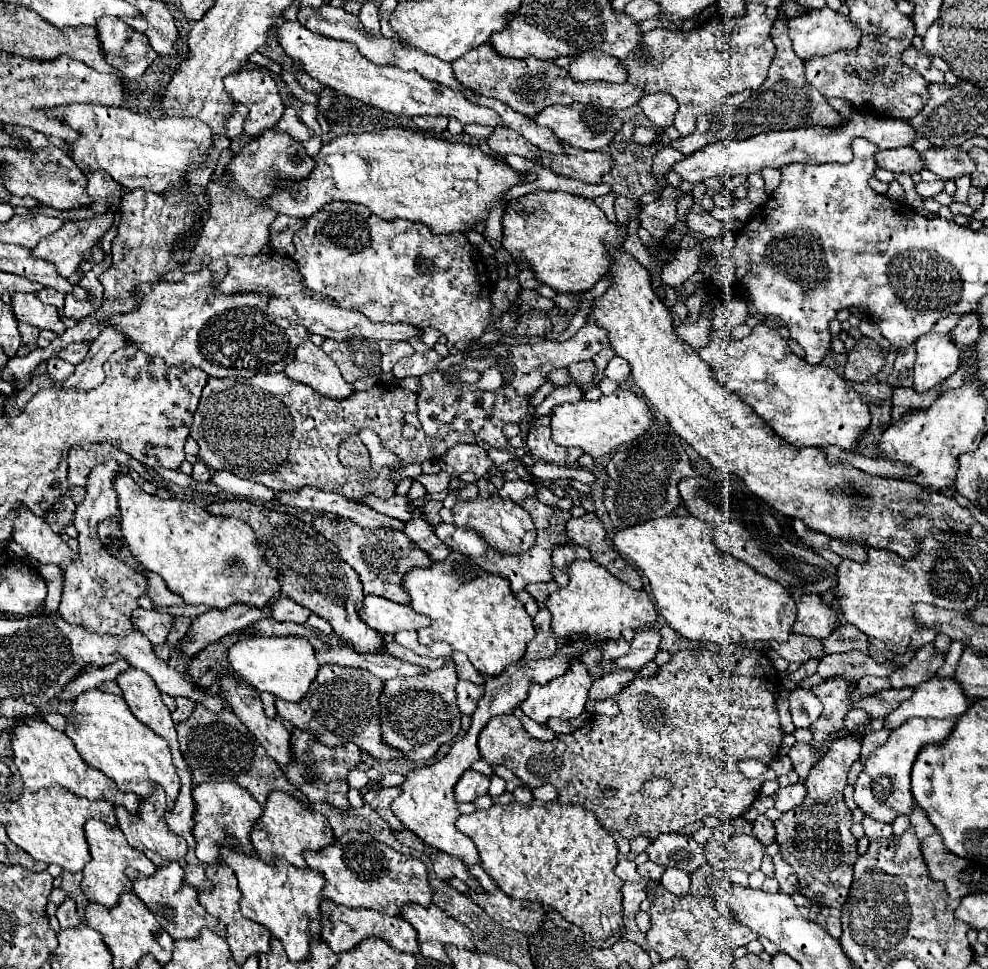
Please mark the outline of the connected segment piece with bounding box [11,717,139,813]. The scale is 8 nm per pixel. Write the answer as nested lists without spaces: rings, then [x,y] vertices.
[[[25,717],[25,719],[27,719],[27,725],[19,723],[13,729],[11,749],[13,749],[15,765],[23,777],[27,791],[35,793],[39,789],[59,785],[61,789],[67,789],[67,791],[71,791],[79,797],[87,797],[91,801],[101,799],[101,801],[109,801],[113,805],[123,805],[131,813],[135,813],[139,809],[139,795],[119,791],[119,787],[115,787],[115,783],[111,783],[111,779],[107,779],[101,771],[87,767],[87,763],[83,763],[83,759],[77,755],[71,739],[63,731],[57,731],[49,723],[37,721],[33,717]]]

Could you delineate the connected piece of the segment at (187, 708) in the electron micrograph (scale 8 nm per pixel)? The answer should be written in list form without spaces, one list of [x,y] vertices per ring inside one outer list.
[[[177,697],[177,711],[173,713],[173,721],[179,723],[179,721],[187,721],[191,711],[195,709],[195,703],[187,697]]]

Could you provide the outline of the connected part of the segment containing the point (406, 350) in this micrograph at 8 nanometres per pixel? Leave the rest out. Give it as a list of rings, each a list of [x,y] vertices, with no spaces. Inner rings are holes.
[[[381,341],[379,345],[381,345],[381,371],[383,373],[391,373],[393,365],[401,357],[407,357],[407,355],[415,353],[413,347],[409,343],[405,343],[405,341],[399,341],[399,343],[395,343],[395,341]]]

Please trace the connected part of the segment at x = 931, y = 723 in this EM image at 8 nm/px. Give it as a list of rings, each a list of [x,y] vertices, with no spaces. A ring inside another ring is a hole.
[[[913,717],[905,721],[901,727],[893,729],[887,743],[879,747],[865,763],[865,769],[855,781],[855,803],[859,809],[863,809],[867,815],[875,817],[877,821],[893,823],[897,815],[907,815],[913,807],[915,801],[909,797],[909,775],[911,767],[923,749],[923,745],[941,745],[951,731],[955,729],[957,719],[947,717],[947,719],[925,719],[925,717]]]

